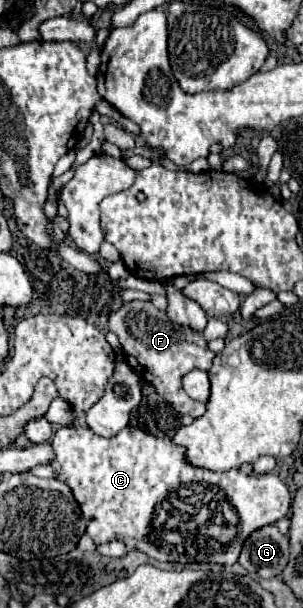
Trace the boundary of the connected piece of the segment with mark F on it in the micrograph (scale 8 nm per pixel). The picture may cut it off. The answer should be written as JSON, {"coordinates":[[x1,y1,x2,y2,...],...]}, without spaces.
{"coordinates":[[127,302,115,314,109,316,109,330,119,336,125,358,129,366,149,384,155,386,157,394,161,394,177,412,191,414,199,418,205,414,207,406,203,402,191,400,183,390,183,374,191,370,209,370,213,352,207,348,207,342,201,332,187,328,187,332,171,322,163,310,157,310,151,302]]}

